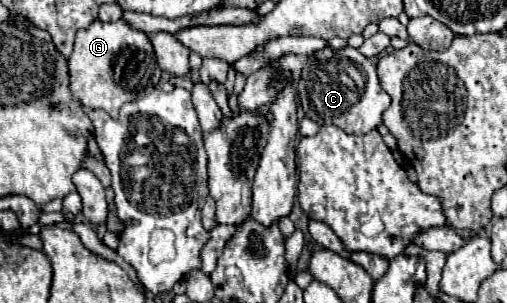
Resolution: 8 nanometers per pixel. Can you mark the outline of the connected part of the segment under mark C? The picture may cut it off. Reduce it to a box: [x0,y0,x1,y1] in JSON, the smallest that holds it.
[299,47,391,133]

